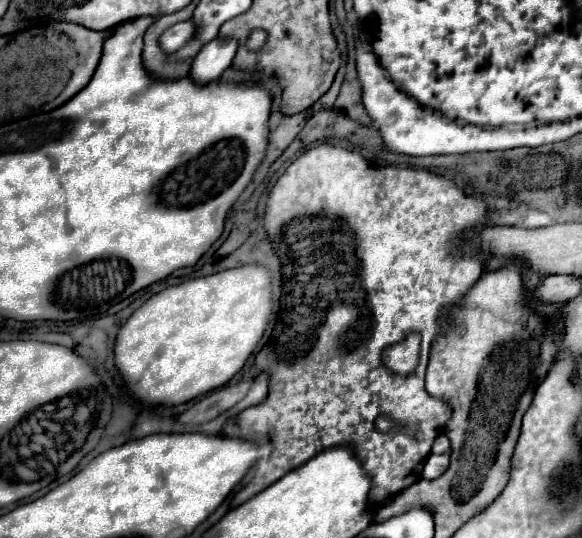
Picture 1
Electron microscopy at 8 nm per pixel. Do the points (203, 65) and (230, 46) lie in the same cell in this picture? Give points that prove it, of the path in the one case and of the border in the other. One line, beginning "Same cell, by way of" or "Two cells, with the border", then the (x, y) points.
Same cell, by way of (214, 65)

